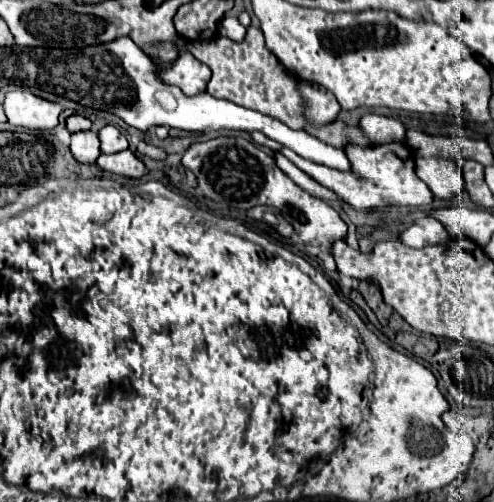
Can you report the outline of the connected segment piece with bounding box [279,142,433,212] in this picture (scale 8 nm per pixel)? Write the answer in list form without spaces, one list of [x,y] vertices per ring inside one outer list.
[[[383,144],[383,146],[373,146],[373,148],[359,148],[359,146],[347,146],[347,158],[351,160],[351,172],[341,172],[341,170],[331,170],[327,166],[319,166],[311,160],[299,158],[293,150],[281,148],[279,150],[287,160],[291,160],[299,170],[303,170],[307,176],[315,178],[319,184],[325,184],[331,192],[339,196],[341,202],[351,204],[355,210],[367,212],[369,208],[375,206],[427,206],[433,200],[431,190],[417,178],[415,174],[415,160],[411,150],[401,144]]]

